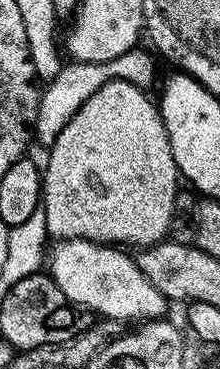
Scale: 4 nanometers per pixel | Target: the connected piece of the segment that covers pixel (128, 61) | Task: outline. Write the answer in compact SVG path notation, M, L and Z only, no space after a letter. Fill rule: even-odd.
M136 47L125 51L125 55L117 55L117 59L105 63L85 63L84 61L71 61L64 64L59 74L46 82L45 88L39 94L39 110L33 130L33 137L36 142L40 141L43 147L49 147L54 143L55 136L77 115L77 111L105 83L110 81L128 81L140 87L148 87L155 81L155 61L143 50L143 47Z

